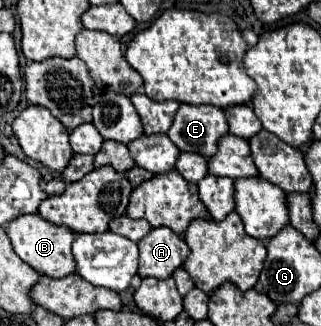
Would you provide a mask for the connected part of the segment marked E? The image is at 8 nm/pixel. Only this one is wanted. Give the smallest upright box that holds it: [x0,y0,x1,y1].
[167,103,229,157]

